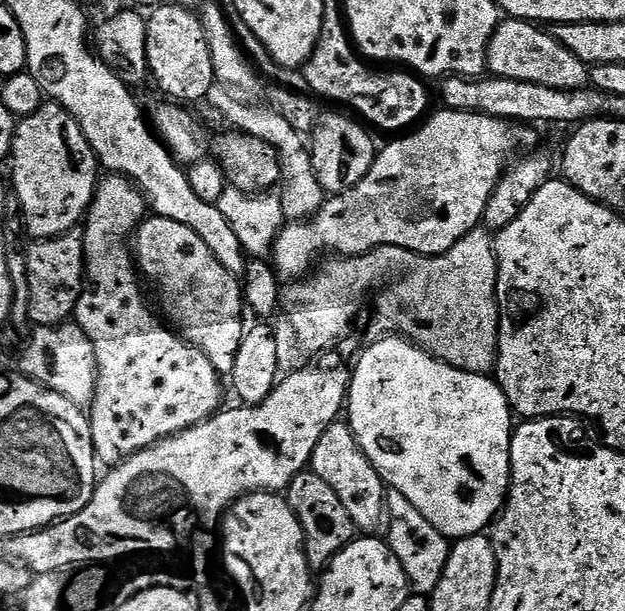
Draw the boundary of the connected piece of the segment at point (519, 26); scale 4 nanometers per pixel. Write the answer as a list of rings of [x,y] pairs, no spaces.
[[[502,18],[487,49],[487,67],[496,78],[510,79],[511,81],[531,81],[535,85],[547,85],[547,89],[563,89],[564,91],[580,91],[589,83],[589,67],[567,45],[563,45],[544,26],[533,21]]]

